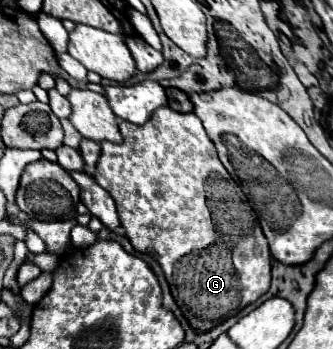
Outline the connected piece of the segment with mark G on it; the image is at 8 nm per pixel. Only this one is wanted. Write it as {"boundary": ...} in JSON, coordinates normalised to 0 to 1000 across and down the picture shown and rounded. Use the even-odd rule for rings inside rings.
{"boundary":[[[480,307],[432,358],[366,347],[360,381],[372,410],[306,410],[282,519],[336,559],[342,582],[354,582],[354,616],[396,708],[456,731],[480,754],[517,851],[583,954],[625,954],[655,937],[643,926],[667,926],[709,903],[697,891],[733,885],[733,868],[745,880],[811,828],[817,736],[775,622],[757,593],[745,593],[745,570],[715,524],[703,524],[661,467],[643,410],[583,324],[535,324],[511,307]]]}

